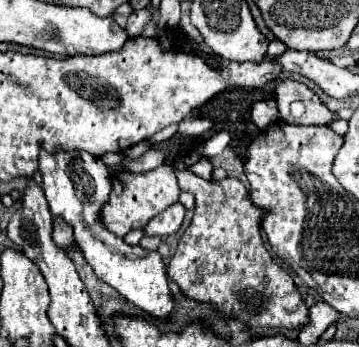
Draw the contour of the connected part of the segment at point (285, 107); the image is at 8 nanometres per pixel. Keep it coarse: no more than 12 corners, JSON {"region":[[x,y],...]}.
{"region":[[276,79],[280,120],[326,125],[336,119],[312,89]]}

